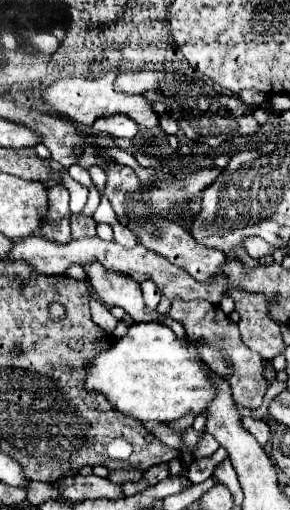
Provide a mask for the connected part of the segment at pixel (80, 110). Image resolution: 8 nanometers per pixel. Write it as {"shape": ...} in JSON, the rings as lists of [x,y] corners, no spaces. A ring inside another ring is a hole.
{"shape":[[[110,72],[98,80],[60,78],[60,80],[54,80],[50,86],[46,86],[42,90],[40,98],[42,98],[42,104],[46,104],[54,114],[58,114],[78,126],[92,126],[92,120],[102,118],[102,116],[124,114],[124,116],[132,116],[132,120],[136,120],[136,124],[140,124],[144,128],[158,128],[158,112],[150,108],[150,102],[140,94],[130,96],[130,94],[116,92],[114,78],[116,78],[116,72]]]}

